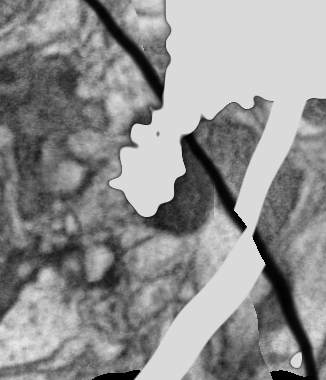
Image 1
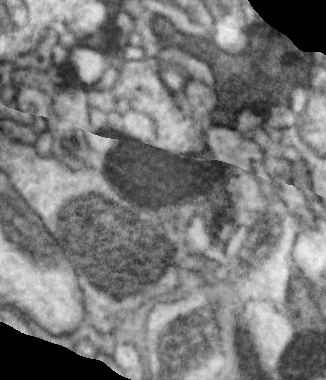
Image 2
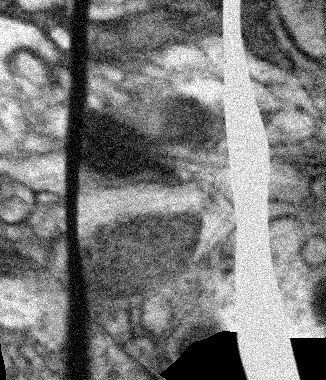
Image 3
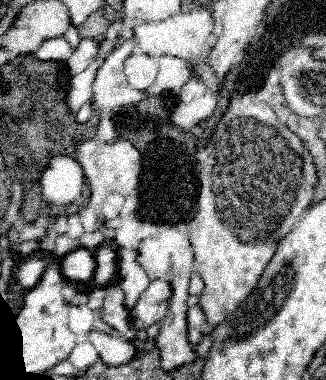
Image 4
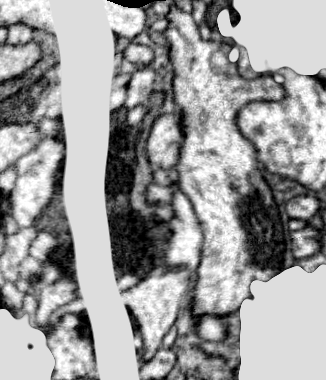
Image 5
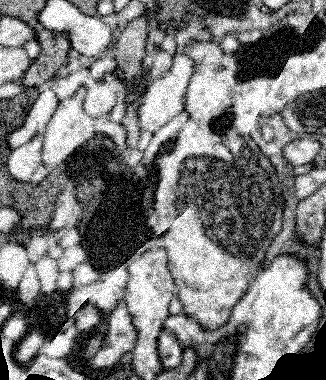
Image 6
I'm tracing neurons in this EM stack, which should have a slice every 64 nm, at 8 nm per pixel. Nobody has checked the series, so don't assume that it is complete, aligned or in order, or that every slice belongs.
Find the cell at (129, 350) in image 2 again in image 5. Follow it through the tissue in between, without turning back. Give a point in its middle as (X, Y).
(305, 207)

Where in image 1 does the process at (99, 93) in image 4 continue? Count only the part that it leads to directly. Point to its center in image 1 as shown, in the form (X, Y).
(128, 71)

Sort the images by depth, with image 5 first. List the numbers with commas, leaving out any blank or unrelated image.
5, 3, 6, 4, 1, 2

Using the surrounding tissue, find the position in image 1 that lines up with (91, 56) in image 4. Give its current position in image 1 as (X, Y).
(99, 51)

